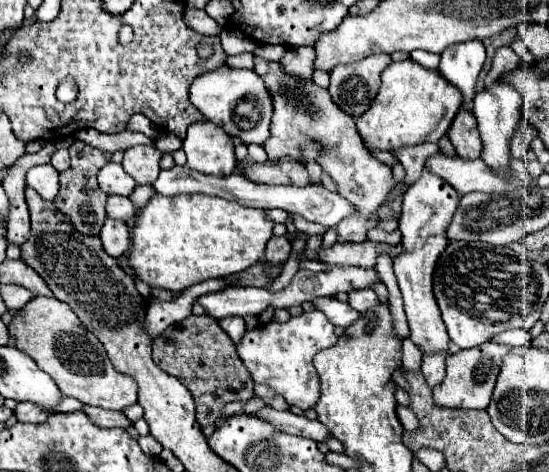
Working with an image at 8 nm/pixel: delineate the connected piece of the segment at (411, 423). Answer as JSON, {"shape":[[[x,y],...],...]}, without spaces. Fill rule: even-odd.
{"shape":[[[398,406],[398,418],[400,418],[404,430],[416,430],[416,428],[418,428],[418,418],[416,418],[416,414],[410,412],[408,408]]]}

